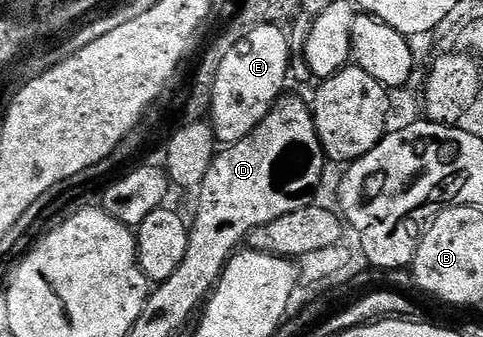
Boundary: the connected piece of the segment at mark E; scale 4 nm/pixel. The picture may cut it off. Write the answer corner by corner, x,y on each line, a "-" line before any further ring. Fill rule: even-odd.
281,25
258,26
227,50
220,64
220,72
216,74
214,93
210,95
209,121
214,127
214,137
219,143
229,144
244,140
268,116
268,112
283,97
290,76
290,39

